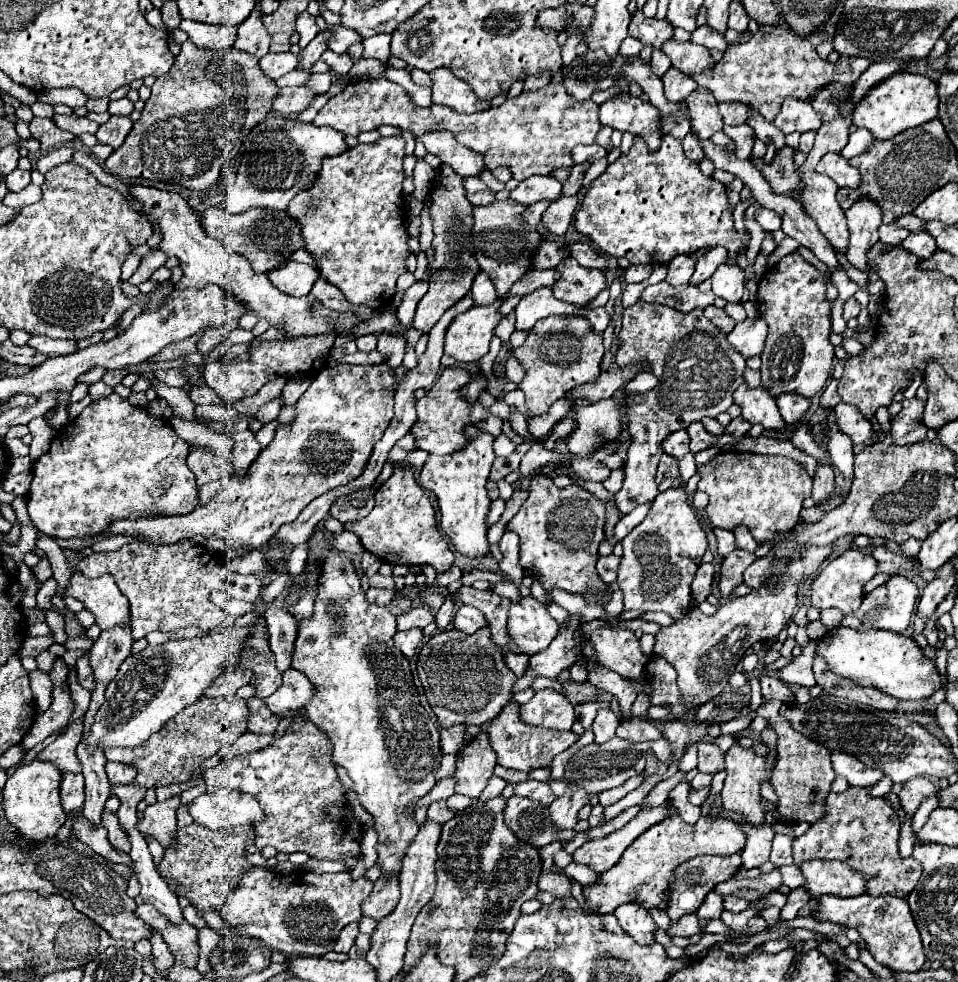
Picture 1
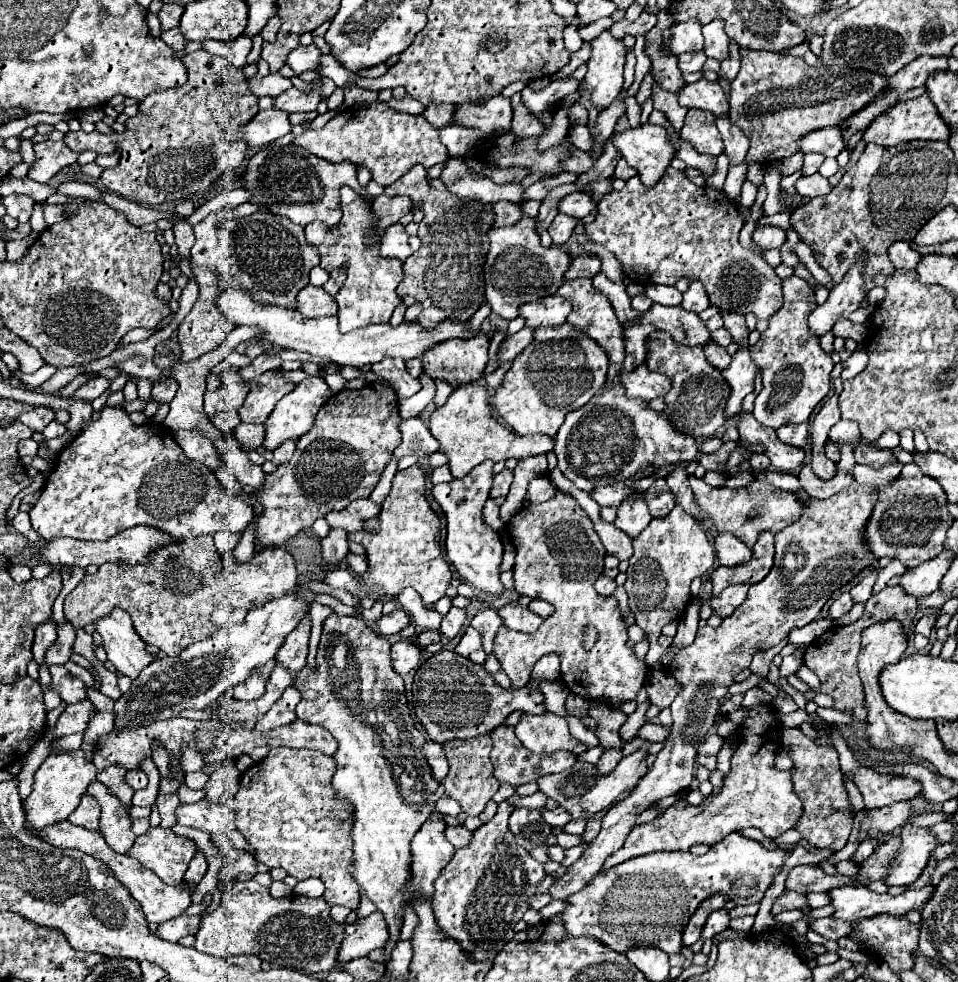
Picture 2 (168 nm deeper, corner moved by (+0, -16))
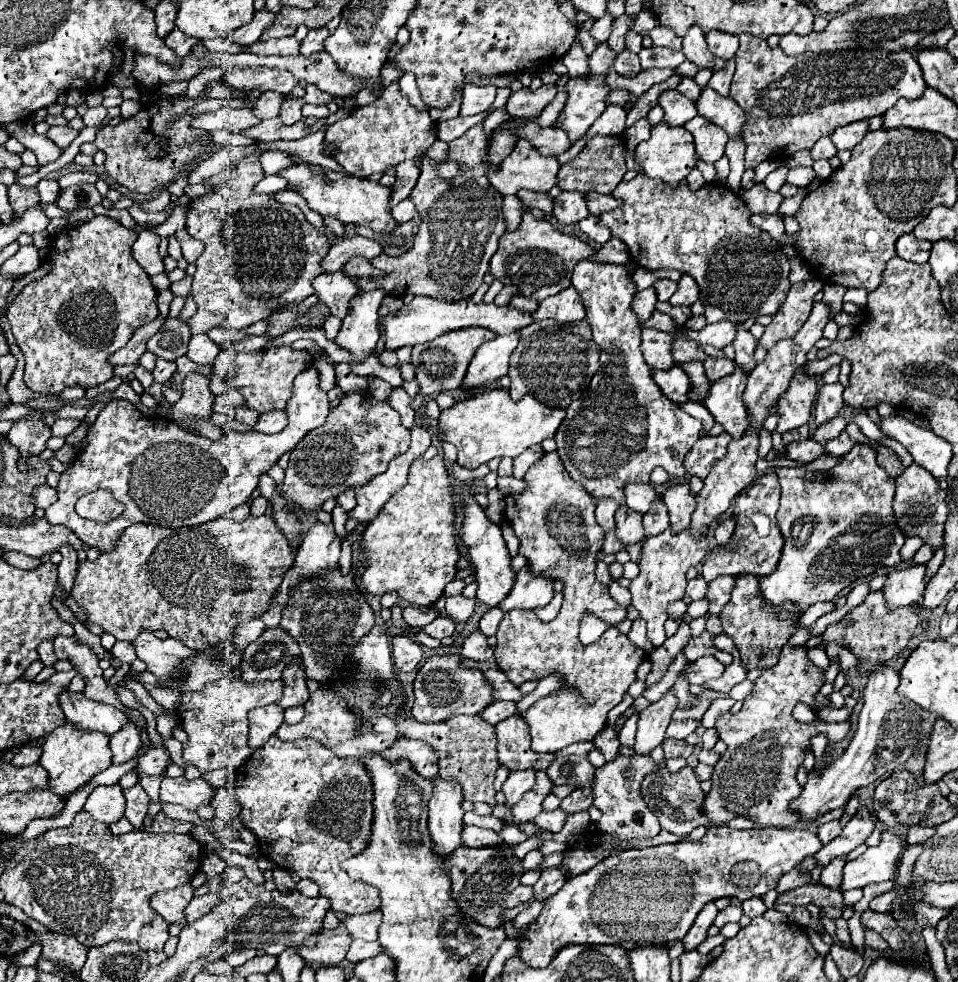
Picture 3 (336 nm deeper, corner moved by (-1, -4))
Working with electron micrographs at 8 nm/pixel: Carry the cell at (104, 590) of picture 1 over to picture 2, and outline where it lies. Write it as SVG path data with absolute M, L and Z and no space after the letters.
M114 608L114 612L98 618L94 626L104 640L102 646L108 660L116 666L116 670L124 672L132 680L154 660L154 656L146 652L146 644L134 632L130 616L124 610Z

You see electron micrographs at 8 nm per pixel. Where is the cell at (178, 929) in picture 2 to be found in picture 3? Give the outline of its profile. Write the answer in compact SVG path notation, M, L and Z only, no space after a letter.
M209 892L209 894L205 894L205 896L193 898L193 900L191 900L191 904L187 906L187 924L191 924L191 922L195 922L197 918L201 918L201 916L209 914L209 912L211 912L211 908L213 908L213 906L217 906L217 902L219 902L219 900L221 900L221 894L219 894L219 892L217 892L217 894Z

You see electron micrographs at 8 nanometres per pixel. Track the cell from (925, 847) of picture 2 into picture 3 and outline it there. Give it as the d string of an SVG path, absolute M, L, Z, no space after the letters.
M891 830L881 834L881 842L875 848L867 848L859 858L851 860L843 868L841 892L853 888L865 888L871 882L891 880L897 872L899 854L903 852L903 842Z

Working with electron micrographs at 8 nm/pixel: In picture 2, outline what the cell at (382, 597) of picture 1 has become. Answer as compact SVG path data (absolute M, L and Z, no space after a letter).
M402 608L392 610L390 614L382 614L376 622L376 626L380 628L382 636L390 636L390 634L398 634L402 628L406 628L410 624L408 614Z

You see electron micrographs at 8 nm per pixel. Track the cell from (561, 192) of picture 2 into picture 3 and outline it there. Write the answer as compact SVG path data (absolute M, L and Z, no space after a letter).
M593 136L585 142L583 150L561 166L559 170L559 188L561 190L583 190L583 192L599 192L599 194L611 194L617 184L623 180L623 174L627 172L625 166L625 150L627 142L623 136Z

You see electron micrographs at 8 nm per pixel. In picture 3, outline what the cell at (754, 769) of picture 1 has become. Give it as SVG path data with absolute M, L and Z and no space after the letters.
M785 644L779 664L761 672L741 710L737 714L725 712L717 718L715 730L729 746L715 764L713 788L705 800L705 812L711 816L713 826L743 816L759 822L761 828L791 828L795 816L791 816L787 804L801 792L795 774L803 764L805 752L811 750L811 738L825 734L831 746L851 732L851 724L827 724L819 718L811 724L799 724L793 718L791 712L799 702L805 702L815 712L815 694L825 684L823 670L809 660L807 652L807 644Z

